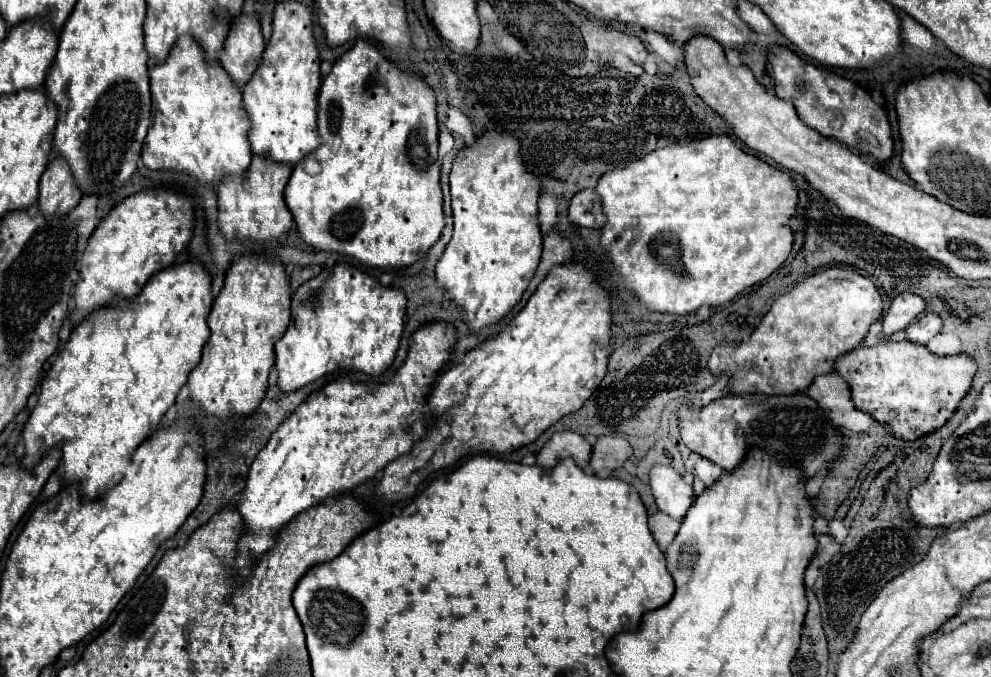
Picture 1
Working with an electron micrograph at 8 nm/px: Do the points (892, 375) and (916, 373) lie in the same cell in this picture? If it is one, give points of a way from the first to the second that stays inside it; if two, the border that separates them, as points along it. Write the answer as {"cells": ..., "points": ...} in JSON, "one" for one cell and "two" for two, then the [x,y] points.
{"cells":"one","points":[[904,372]]}

